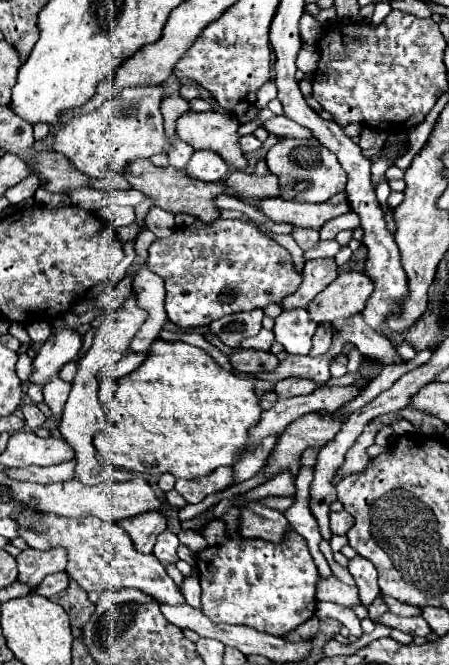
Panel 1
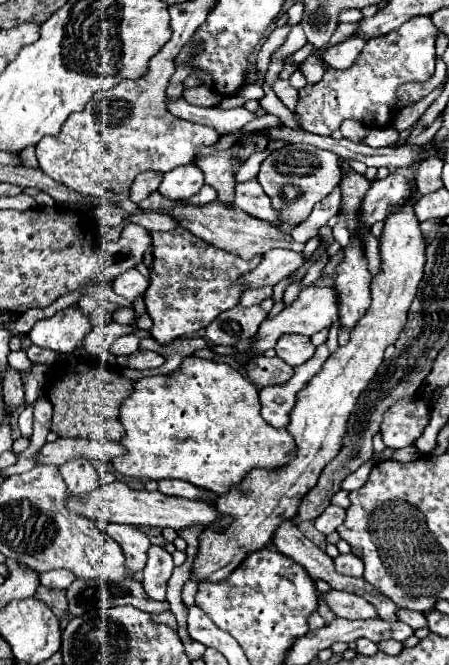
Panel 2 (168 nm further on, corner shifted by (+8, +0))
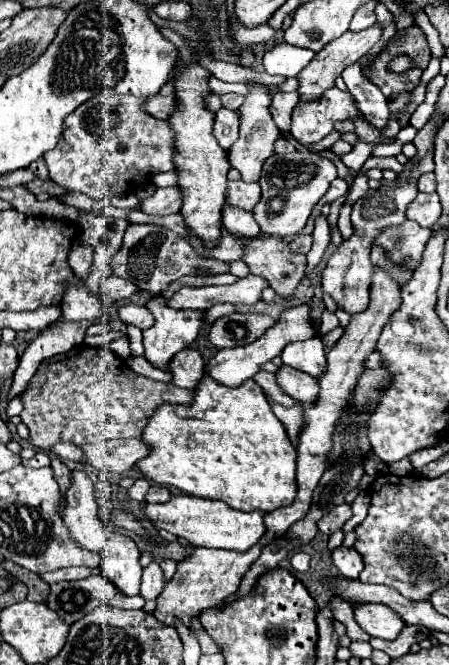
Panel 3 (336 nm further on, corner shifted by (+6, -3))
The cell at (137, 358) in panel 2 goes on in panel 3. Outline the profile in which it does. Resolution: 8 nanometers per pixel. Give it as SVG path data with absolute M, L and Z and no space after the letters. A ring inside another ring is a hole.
M183 349L171 359L171 383L183 389L195 389L199 379L203 377L203 357L197 349Z

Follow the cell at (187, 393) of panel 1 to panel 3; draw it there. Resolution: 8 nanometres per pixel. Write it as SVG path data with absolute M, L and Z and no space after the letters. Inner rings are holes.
M201 379L195 395L193 405L189 407L173 407L165 405L159 407L153 417L149 419L143 441L147 441L153 451L149 457L137 463L141 475L151 479L163 487L175 487L187 495L219 499L231 505L237 511L275 511L279 507L291 505L297 495L297 481L295 481L295 457L297 451L293 449L289 437L285 435L283 423L273 415L263 389L253 381L247 379L241 387L221 387L221 383L213 383L213 379Z

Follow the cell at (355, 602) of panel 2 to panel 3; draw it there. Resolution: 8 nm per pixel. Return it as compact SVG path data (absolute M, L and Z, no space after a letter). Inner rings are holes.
M361 603L355 607L355 621L367 631L371 637L379 639L397 639L399 633L407 627L407 623L389 607L375 603Z

